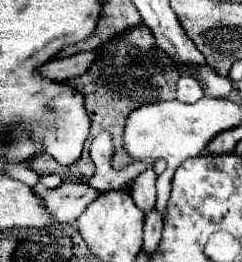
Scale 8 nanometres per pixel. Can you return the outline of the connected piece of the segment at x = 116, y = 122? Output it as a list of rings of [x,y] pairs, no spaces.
[[[136,26],[130,28],[126,34],[122,34],[120,38],[114,38],[110,42],[106,42],[104,46],[100,46],[100,50],[104,52],[100,56],[100,60],[88,70],[88,74],[76,76],[74,82],[70,84],[72,88],[80,90],[86,96],[86,110],[90,114],[92,120],[92,132],[90,132],[90,140],[94,134],[106,130],[112,134],[114,140],[114,160],[112,160],[112,168],[120,170],[124,166],[132,164],[132,158],[128,158],[124,154],[124,144],[122,144],[122,134],[124,134],[124,122],[128,118],[128,114],[136,108],[140,108],[142,104],[148,102],[160,102],[160,100],[172,100],[176,98],[176,82],[180,74],[162,74],[162,76],[150,76],[148,72],[142,72],[140,68],[134,68],[130,56],[136,50],[148,50],[156,46],[154,36],[150,32],[148,26]]]

